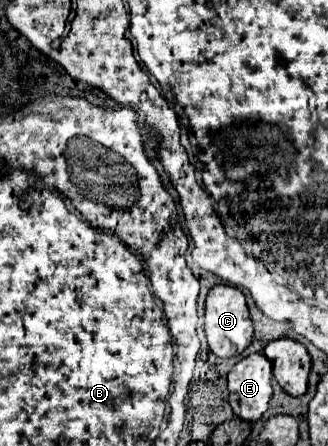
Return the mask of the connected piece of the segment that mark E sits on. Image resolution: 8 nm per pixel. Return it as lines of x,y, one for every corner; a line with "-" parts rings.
249,354
229,372
229,404
235,416
255,422
269,408
273,394
271,364
263,354

